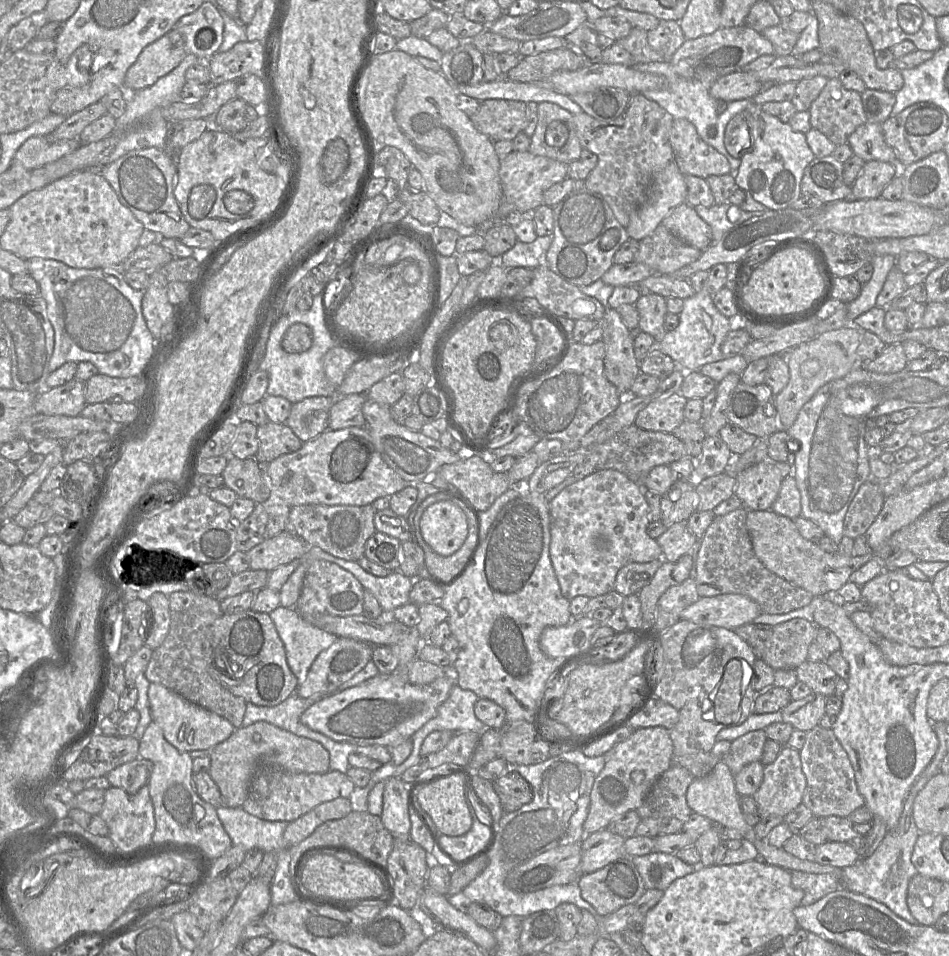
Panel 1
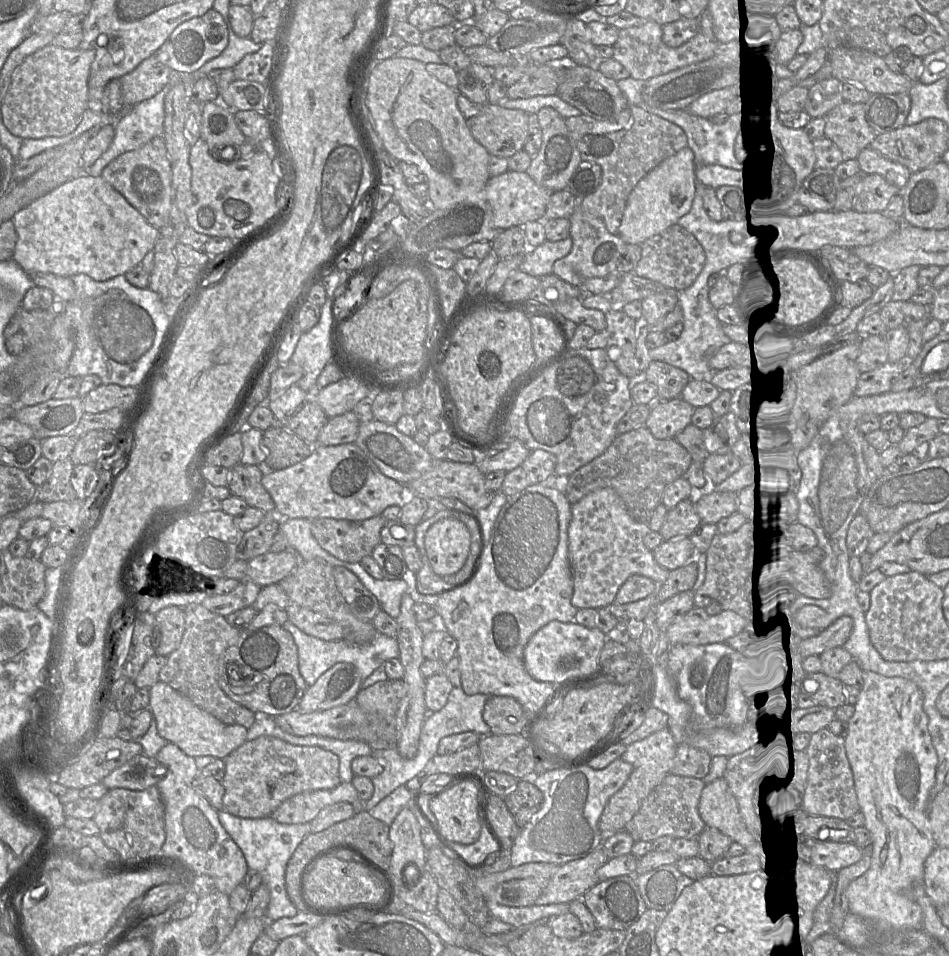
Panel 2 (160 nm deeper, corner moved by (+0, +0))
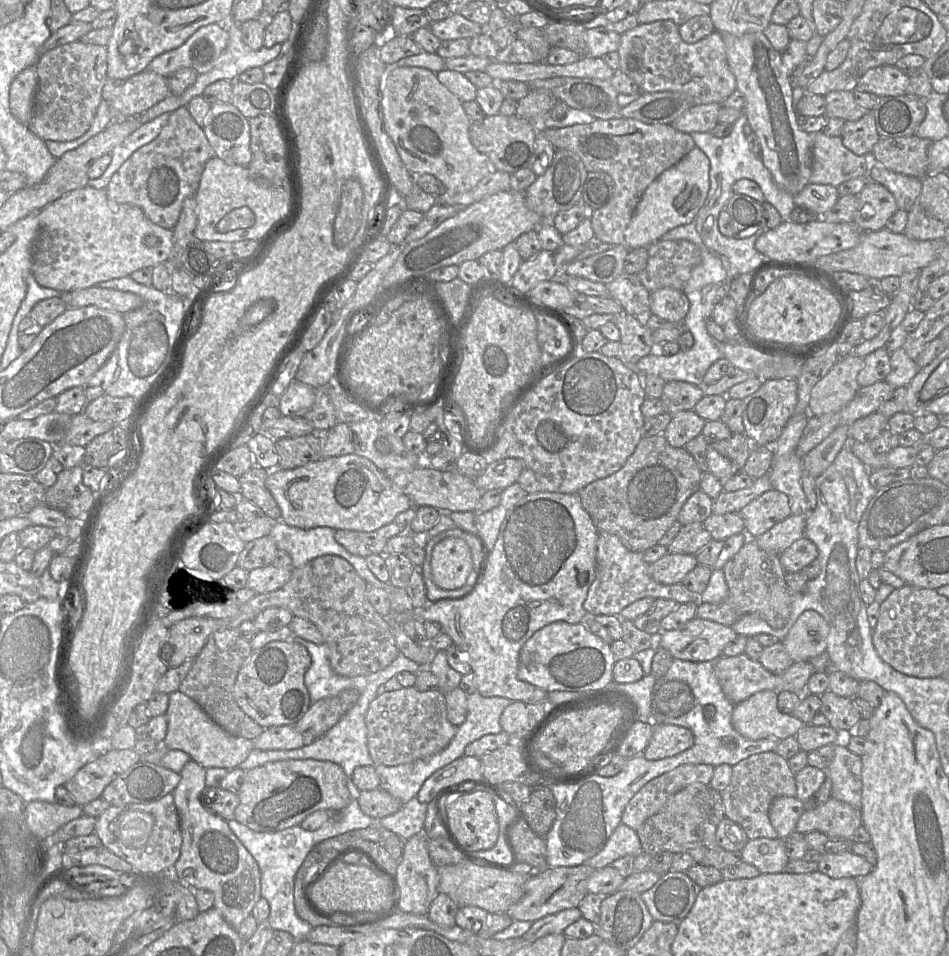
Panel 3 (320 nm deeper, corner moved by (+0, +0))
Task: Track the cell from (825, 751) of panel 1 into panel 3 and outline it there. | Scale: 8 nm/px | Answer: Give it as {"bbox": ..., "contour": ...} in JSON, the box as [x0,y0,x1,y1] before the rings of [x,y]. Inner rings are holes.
{"bbox":[822,745,862,810],"contour":[[[834,745],[834,758],[827,769],[822,770],[831,780],[831,797],[846,802],[861,810],[862,796],[862,761],[861,756],[851,752],[847,746]]]}

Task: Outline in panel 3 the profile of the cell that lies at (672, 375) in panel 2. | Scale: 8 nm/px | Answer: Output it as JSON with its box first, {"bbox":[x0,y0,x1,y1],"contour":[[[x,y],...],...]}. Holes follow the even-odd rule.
{"bbox":[661,381,703,415],"contour":[[[670,381],[665,383],[661,399],[666,412],[673,415],[679,411],[694,410],[703,396],[703,391],[697,385],[683,381]]]}

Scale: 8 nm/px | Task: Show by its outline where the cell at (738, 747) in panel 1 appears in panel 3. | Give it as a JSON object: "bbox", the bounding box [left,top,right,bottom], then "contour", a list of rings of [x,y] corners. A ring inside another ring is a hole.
{"bbox":[720,751,796,840],"contour":[[[770,751],[754,754],[732,766],[730,783],[720,794],[725,817],[738,823],[745,831],[748,839],[753,840],[757,838],[778,838],[777,831],[769,819],[770,805],[774,798],[778,796],[796,797],[796,792],[795,774],[789,768],[788,760],[775,751]]]}

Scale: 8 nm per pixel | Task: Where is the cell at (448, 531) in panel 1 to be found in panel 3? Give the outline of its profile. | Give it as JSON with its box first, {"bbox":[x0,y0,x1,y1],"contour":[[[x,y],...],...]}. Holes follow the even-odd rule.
{"bbox":[431,537,473,589],"contour":[[[447,537],[438,542],[431,556],[434,582],[442,589],[463,587],[473,570],[470,547],[464,539]]]}

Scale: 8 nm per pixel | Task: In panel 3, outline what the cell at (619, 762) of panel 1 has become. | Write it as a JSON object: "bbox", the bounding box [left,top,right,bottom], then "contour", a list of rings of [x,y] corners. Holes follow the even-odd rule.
{"bbox":[642,724,694,760],"contour":[[[673,724],[655,725],[653,735],[642,755],[647,760],[675,756],[694,744],[694,735],[688,728]]]}

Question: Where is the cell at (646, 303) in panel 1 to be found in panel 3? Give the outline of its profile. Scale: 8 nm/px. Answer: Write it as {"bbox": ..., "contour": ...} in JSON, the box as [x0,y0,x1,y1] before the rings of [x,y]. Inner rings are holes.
{"bbox":[650,288,689,323],"contour":[[[660,288],[650,294],[650,311],[671,323],[683,323],[689,311],[689,300],[682,290]]]}

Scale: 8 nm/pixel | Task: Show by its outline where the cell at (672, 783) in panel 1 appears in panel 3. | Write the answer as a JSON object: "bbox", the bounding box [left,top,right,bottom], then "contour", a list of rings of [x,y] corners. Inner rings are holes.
{"bbox":[637,783,742,870],"contour":[[[693,783],[672,795],[659,812],[649,817],[637,830],[642,849],[655,855],[669,851],[687,853],[696,864],[712,866],[719,870],[742,861],[741,851],[727,851],[716,842],[716,830],[725,817],[721,794],[702,783]]]}

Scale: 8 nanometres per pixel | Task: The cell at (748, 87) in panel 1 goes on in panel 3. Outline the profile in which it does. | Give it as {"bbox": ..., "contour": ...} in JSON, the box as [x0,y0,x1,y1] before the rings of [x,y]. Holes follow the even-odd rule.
{"bbox":[671,104,722,133],"contour":[[[722,104],[693,105],[680,115],[671,125],[683,133],[710,132],[718,123],[718,113]]]}

